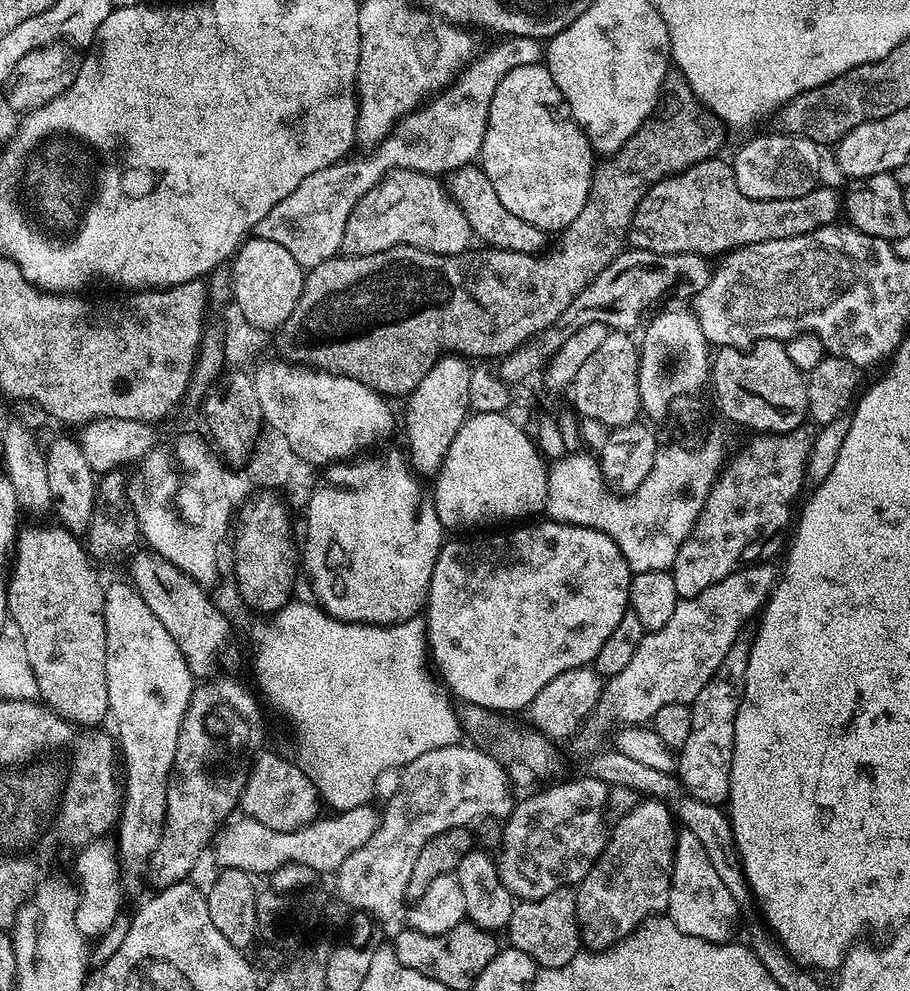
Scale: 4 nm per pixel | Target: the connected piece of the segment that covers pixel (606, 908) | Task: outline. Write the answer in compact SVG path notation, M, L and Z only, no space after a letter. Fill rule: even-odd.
M644 798L629 812L611 825L607 846L592 864L592 869L575 885L576 917L580 927L583 947L588 950L611 948L619 940L627 938L632 931L651 916L667 913L670 898L670 882L674 866L677 825L668 805L655 798Z

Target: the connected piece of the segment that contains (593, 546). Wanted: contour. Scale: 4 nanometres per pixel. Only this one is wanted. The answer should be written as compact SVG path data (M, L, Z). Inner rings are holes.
M541 520L541 524L524 522L521 528L477 540L445 539L434 562L426 605L428 656L440 671L439 679L448 680L447 691L457 701L465 700L465 705L486 708L492 714L527 709L550 678L591 665L602 642L630 611L628 595L634 574L616 543L593 528Z

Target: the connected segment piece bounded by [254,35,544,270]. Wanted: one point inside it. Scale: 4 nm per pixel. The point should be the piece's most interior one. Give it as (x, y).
(310, 223)

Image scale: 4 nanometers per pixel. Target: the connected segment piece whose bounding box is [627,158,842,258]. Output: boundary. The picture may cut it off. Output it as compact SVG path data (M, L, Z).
M720 159L703 160L685 168L682 172L675 172L673 176L665 176L657 184L651 185L634 210L632 224L628 228L627 243L633 248L650 250L658 254L693 252L699 256L716 258L721 254L731 252L734 248L745 248L747 244L810 234L814 230L830 226L841 219L842 196L832 188L817 186L811 188L806 194L798 194L798 198L785 200L746 198L746 194L738 190L738 182L732 173L731 163L727 159Z

